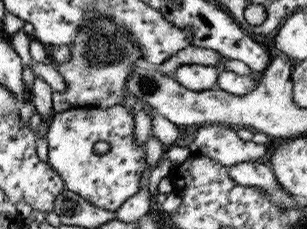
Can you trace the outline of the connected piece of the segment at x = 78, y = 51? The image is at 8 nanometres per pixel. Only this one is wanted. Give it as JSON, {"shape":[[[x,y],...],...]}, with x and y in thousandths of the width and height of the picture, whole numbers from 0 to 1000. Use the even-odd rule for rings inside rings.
{"shape":[[[300,74],[274,92],[221,197],[228,258],[182,284],[182,314],[208,345],[215,393],[169,406],[173,493],[235,467],[313,467],[342,476],[404,454],[404,358],[430,314],[436,279],[466,262],[459,210],[404,118],[371,100],[358,74]]]}

